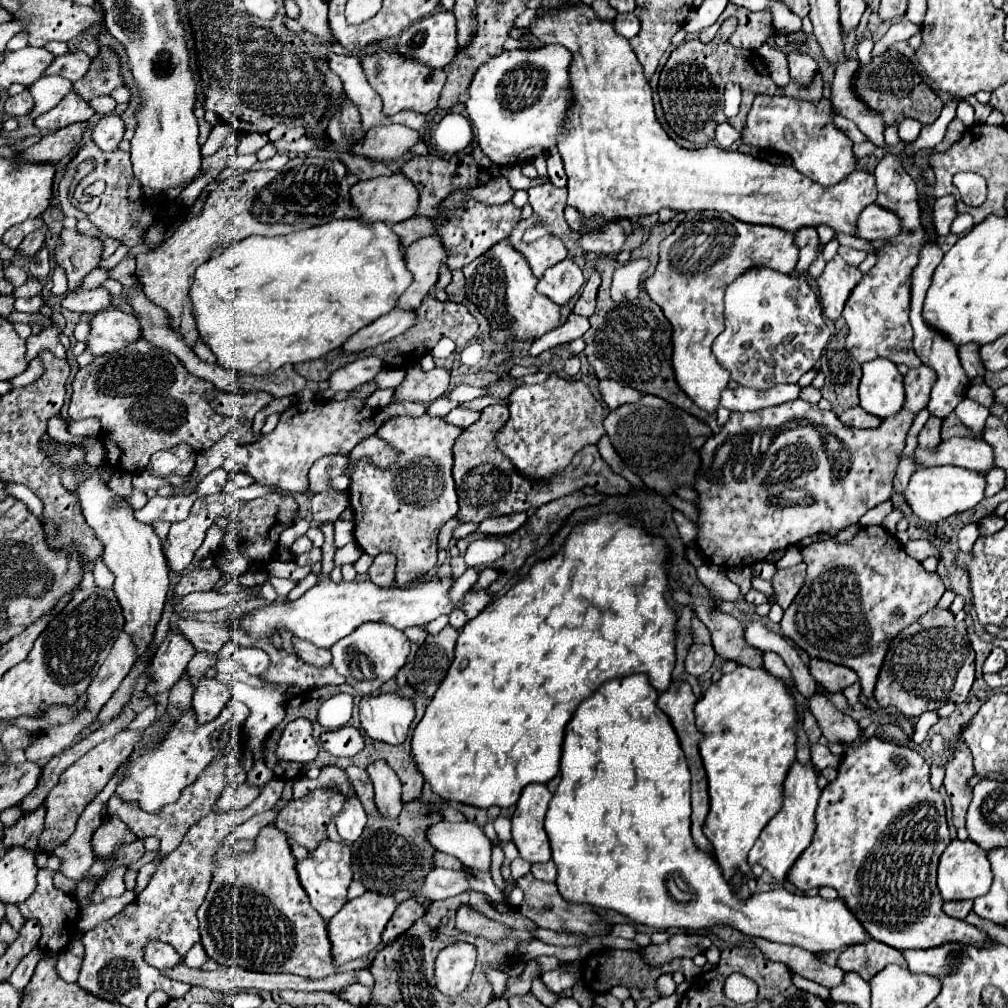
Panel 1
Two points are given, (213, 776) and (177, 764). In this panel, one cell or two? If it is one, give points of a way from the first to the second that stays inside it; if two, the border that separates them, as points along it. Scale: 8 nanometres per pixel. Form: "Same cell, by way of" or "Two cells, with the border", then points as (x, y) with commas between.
Two cells, with the border (152, 813), (157, 813), (166, 805), (175, 803), (180, 798), (182, 789), (196, 781), (204, 772), (204, 769), (216, 757), (221, 756), (225, 752)

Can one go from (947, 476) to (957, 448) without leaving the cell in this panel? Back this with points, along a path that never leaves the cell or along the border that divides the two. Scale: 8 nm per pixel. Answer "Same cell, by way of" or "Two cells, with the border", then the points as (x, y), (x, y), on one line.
Two cells, with the border (916, 465), (926, 467), (955, 465), (959, 468), (981, 471), (982, 473), (987, 474)

